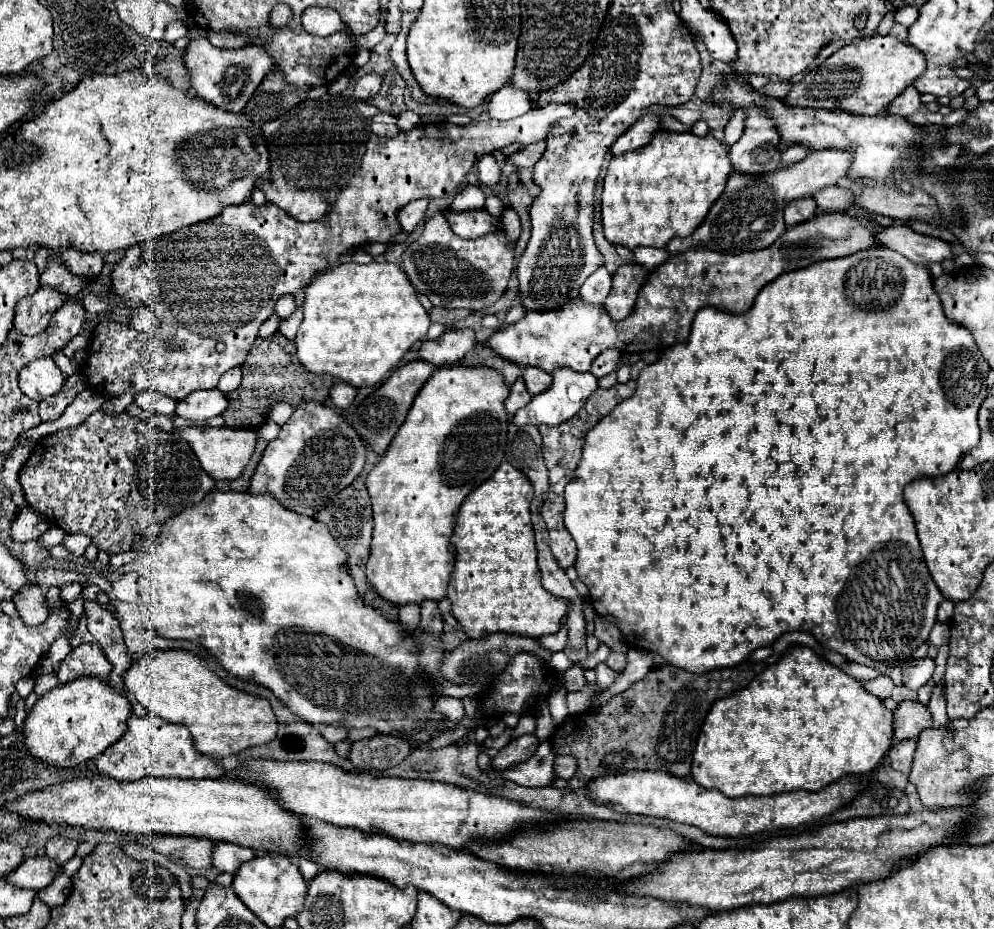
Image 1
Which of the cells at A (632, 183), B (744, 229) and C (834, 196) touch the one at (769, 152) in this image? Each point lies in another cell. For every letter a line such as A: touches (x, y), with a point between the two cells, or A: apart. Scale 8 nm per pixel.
A: touches (729, 157)
B: touches (756, 173)
C: apart

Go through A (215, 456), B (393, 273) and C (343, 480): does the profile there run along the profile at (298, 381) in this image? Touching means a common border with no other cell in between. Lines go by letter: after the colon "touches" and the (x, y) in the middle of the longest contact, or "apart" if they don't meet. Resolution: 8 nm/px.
A: touches (241, 427)
B: touches (307, 369)
C: touches (309, 401)

